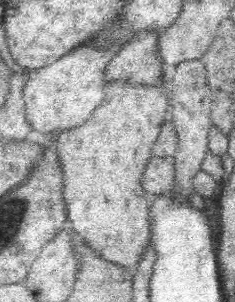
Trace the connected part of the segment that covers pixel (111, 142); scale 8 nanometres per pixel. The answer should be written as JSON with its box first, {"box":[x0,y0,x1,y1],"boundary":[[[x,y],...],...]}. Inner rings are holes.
{"box":[58,83,170,269],"boundary":[[[110,83],[104,87],[106,103],[102,103],[92,115],[90,121],[78,129],[60,133],[58,137],[58,157],[64,173],[64,199],[68,217],[74,223],[74,231],[80,235],[78,245],[86,243],[98,257],[116,263],[124,269],[136,265],[144,251],[151,245],[150,203],[146,200],[146,191],[142,189],[144,171],[153,156],[153,145],[164,129],[169,118],[168,95],[170,87],[136,87]]]}

